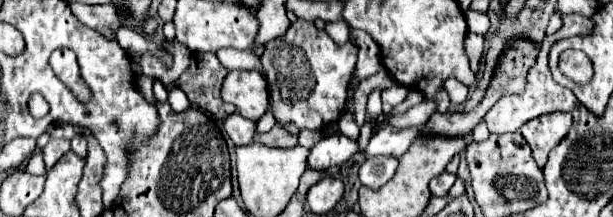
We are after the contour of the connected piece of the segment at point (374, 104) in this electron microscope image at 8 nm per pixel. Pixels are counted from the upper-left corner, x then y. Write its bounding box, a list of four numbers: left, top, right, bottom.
[367,89,383,117]

